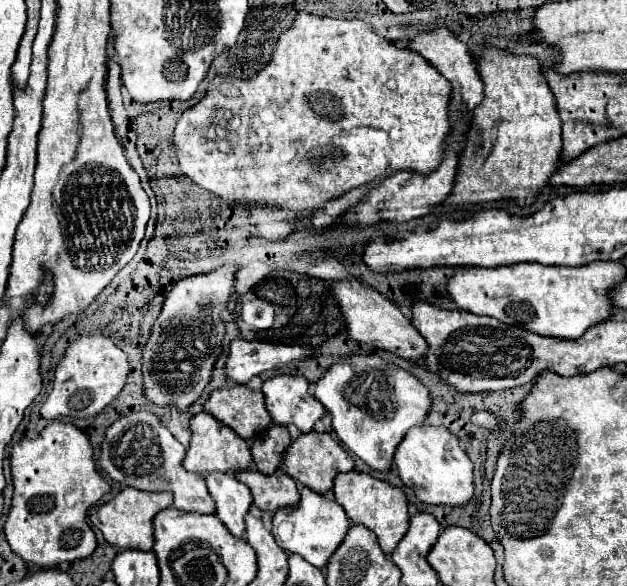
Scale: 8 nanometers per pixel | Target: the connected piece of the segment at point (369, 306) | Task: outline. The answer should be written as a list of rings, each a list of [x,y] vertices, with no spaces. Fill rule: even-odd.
[[[344,280],[344,282],[328,282],[332,294],[336,296],[342,316],[346,320],[346,332],[356,342],[366,342],[368,346],[396,352],[398,358],[422,362],[428,350],[428,344],[424,342],[422,334],[412,326],[410,318],[406,318],[396,304],[392,304],[388,298],[378,294],[374,288],[362,286],[356,280]]]

